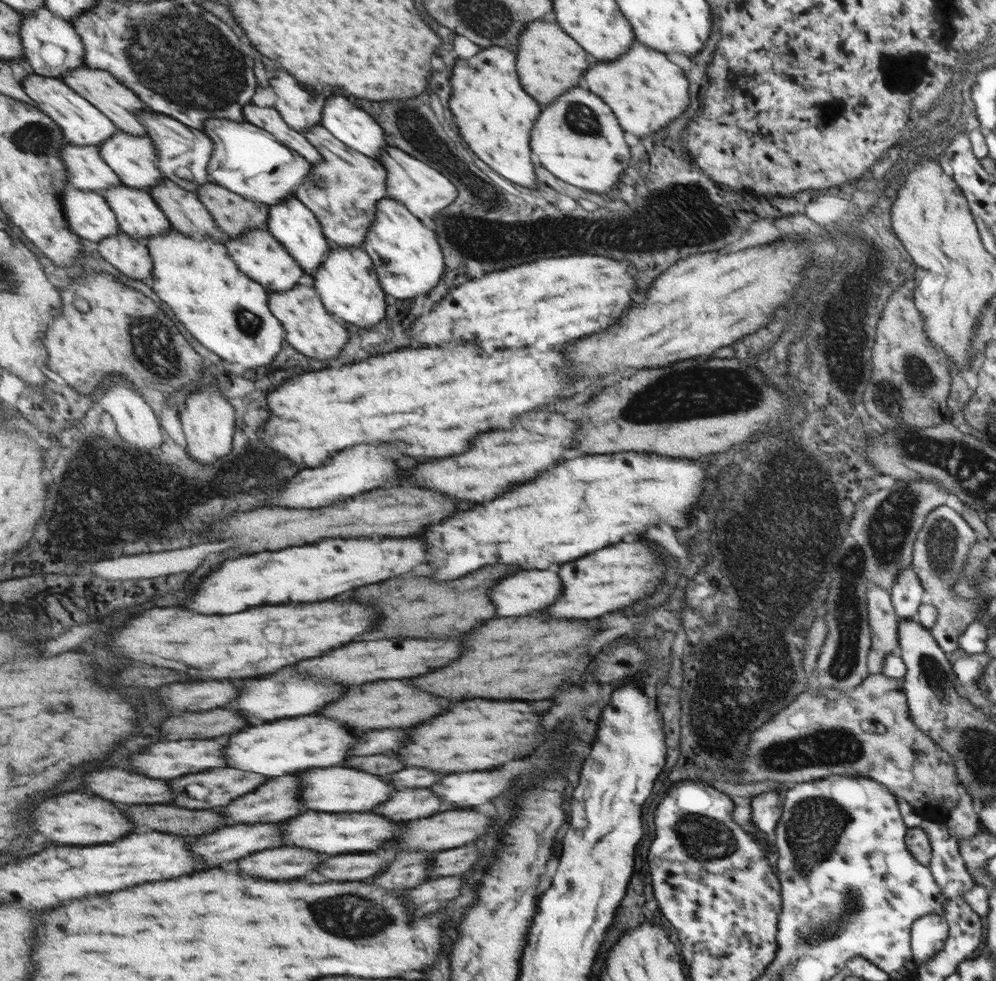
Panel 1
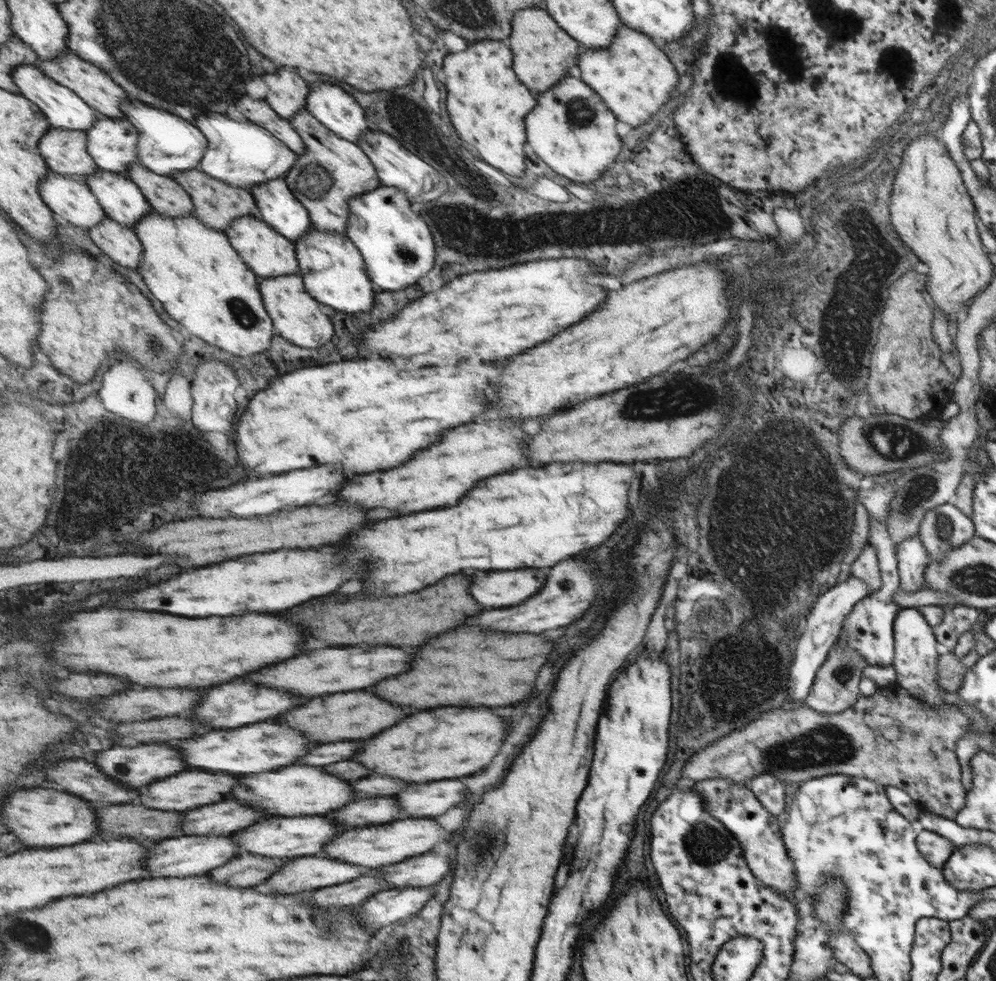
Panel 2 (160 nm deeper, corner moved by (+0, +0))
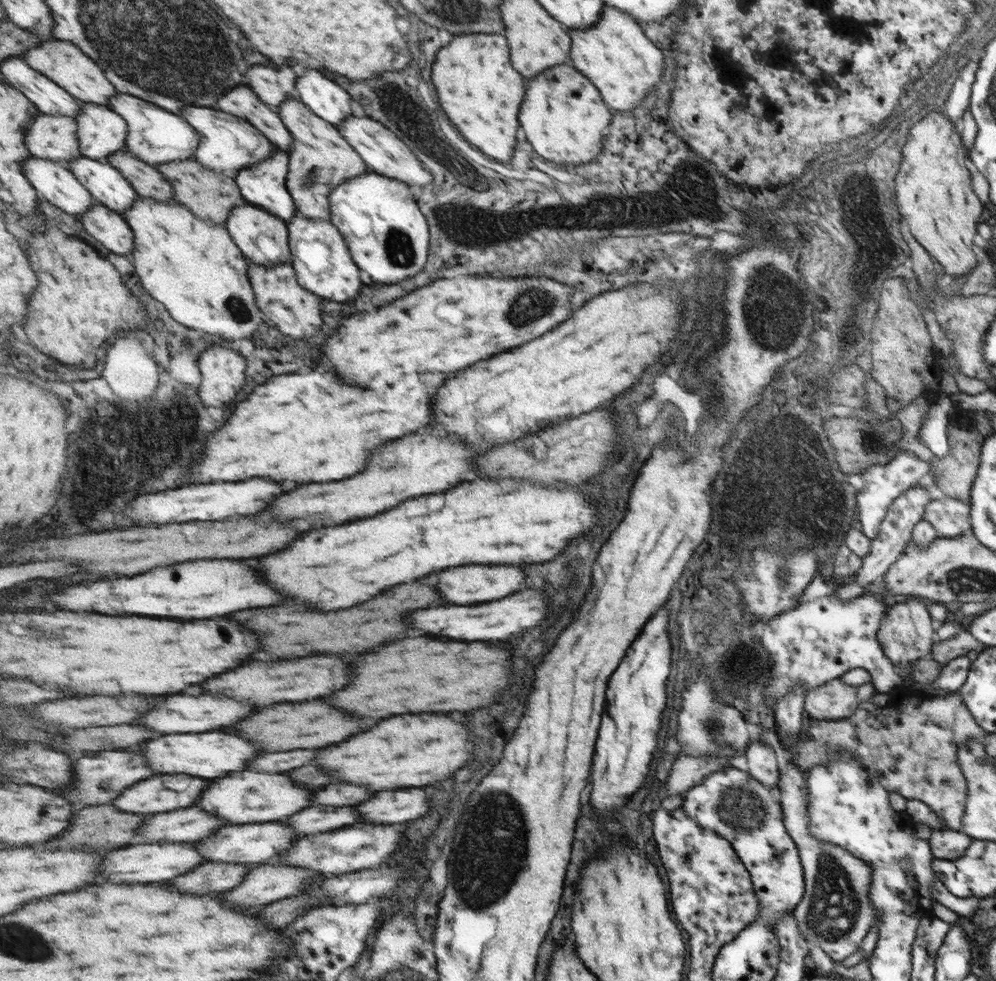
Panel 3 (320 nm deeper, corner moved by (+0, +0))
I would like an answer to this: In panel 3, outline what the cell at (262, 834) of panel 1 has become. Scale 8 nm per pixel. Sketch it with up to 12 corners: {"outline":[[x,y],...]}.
{"outline":[[141,844],[109,854],[109,882],[163,882],[203,858],[195,844]]}

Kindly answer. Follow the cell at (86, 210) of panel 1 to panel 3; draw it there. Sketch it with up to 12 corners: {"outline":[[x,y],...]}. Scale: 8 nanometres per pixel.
{"outline":[[32,156],[45,205],[81,219],[97,200],[67,164]]}

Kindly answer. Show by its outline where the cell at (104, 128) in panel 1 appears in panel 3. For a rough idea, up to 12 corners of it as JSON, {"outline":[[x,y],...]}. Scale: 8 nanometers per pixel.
{"outline":[[23,57],[1,63],[5,82],[41,113],[77,118],[83,101]]}

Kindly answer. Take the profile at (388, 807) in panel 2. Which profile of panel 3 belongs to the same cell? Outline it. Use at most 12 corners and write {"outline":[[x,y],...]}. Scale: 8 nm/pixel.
{"outline":[[313,806],[287,818],[299,834],[355,824],[351,806]]}

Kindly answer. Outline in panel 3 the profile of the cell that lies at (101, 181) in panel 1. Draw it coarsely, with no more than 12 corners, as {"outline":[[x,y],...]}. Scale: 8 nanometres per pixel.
{"outline":[[41,113],[28,130],[32,156],[83,158],[75,117]]}

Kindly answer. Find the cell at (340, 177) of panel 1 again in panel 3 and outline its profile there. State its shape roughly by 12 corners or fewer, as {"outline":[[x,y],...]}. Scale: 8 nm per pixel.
{"outline":[[289,98],[288,190],[331,221],[332,191],[371,169],[338,127]]}

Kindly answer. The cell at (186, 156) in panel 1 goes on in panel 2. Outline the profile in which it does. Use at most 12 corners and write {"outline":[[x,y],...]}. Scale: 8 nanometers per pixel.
{"outline":[[137,99],[140,160],[173,178],[199,169],[209,141],[196,124]]}

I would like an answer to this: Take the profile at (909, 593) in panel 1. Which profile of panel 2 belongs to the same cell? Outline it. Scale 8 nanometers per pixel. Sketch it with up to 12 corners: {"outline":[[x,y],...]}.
{"outline":[[919,536],[894,547],[900,586],[923,588],[928,563]]}

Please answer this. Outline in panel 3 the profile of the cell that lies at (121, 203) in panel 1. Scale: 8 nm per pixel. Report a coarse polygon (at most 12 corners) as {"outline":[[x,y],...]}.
{"outline":[[108,162],[68,167],[97,202],[121,215],[140,196]]}

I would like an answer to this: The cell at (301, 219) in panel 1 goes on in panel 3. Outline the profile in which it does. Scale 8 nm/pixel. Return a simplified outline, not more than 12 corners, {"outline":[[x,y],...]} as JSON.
{"outline":[[290,153],[234,177],[247,201],[290,223],[299,214],[287,185]]}

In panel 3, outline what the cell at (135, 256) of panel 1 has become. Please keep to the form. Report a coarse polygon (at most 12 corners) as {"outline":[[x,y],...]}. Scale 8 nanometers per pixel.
{"outline":[[96,202],[80,220],[105,248],[130,258],[134,232]]}

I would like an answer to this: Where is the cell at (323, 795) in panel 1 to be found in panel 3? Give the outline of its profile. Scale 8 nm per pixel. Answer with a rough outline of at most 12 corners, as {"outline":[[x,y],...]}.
{"outline":[[283,774],[213,780],[203,810],[227,824],[283,820],[311,790]]}

